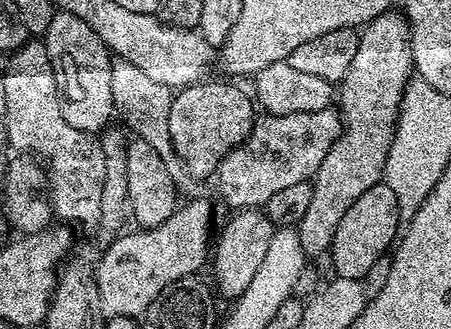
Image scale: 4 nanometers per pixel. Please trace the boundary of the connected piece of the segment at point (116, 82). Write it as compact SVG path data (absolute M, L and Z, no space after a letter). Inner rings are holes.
M120 59L113 61L111 67L111 99L116 116L121 117L120 124L138 141L151 143L155 152L163 159L168 173L175 183L178 194L193 195L199 185L198 178L192 177L187 167L179 159L175 147L171 143L171 103L174 90L168 89L163 83L155 83L155 79L149 78L135 63L129 63Z

